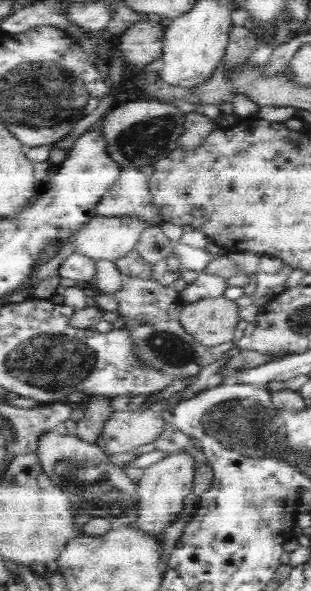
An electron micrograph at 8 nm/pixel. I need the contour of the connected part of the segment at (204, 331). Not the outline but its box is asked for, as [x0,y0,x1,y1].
[180,294,240,346]

